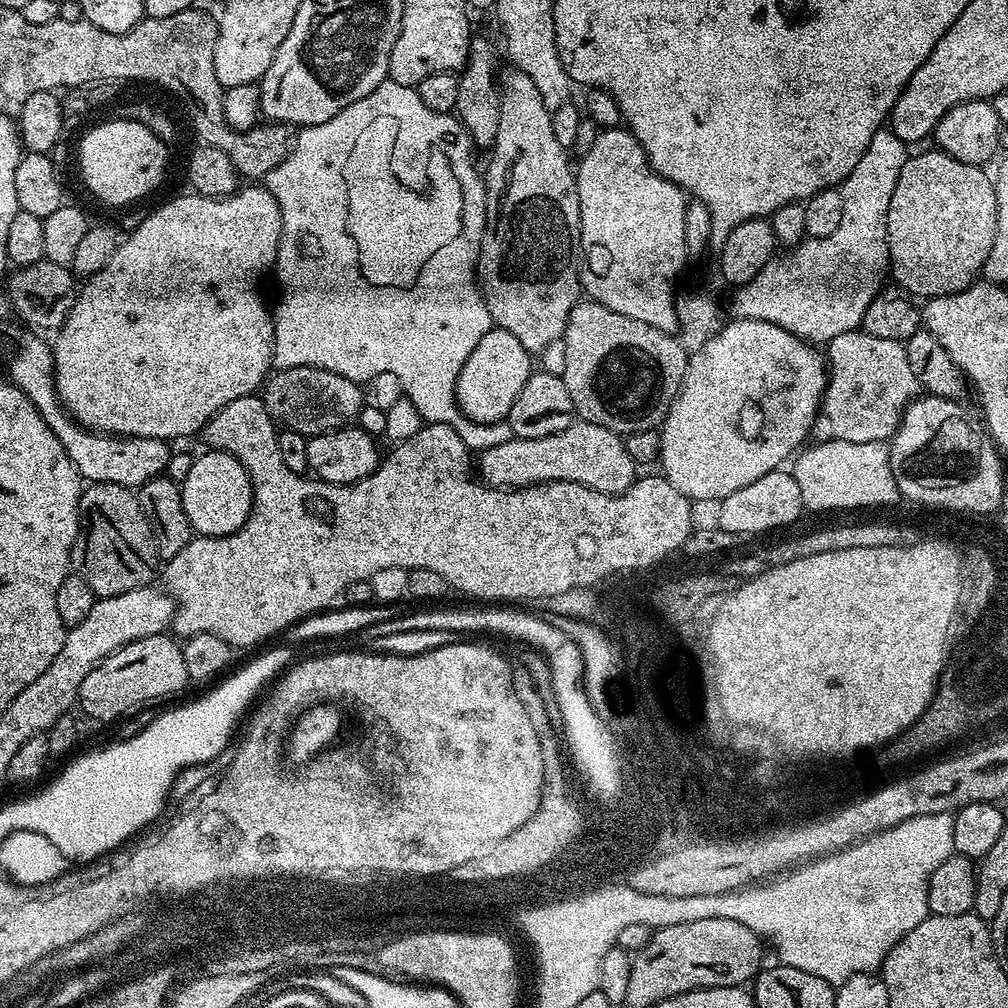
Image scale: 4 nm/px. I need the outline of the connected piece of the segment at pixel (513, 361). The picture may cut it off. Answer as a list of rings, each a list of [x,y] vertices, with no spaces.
[[[494,326],[482,337],[478,346],[474,346],[470,358],[466,358],[466,362],[460,367],[460,373],[456,379],[456,401],[460,404],[461,412],[479,424],[498,424],[507,421],[510,406],[514,406],[514,398],[518,398],[518,390],[526,386],[528,377],[533,371],[533,357],[522,346],[522,342],[518,342],[514,334],[506,334],[506,330]]]

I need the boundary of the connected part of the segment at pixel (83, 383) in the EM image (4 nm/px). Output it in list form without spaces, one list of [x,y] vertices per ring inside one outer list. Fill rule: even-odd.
[[[241,187],[230,196],[217,198],[187,194],[188,196],[176,196],[173,200],[158,205],[153,212],[151,209],[145,215],[138,227],[131,229],[121,239],[110,262],[106,262],[102,270],[83,281],[84,289],[75,293],[72,307],[68,309],[68,317],[55,333],[56,340],[52,344],[56,393],[60,396],[64,411],[83,428],[118,436],[141,436],[176,442],[179,436],[192,436],[195,432],[197,435],[206,426],[208,419],[222,410],[222,406],[234,402],[234,398],[253,395],[267,381],[272,368],[274,326],[273,313],[260,297],[260,279],[263,278],[264,271],[267,268],[269,271],[276,263],[282,238],[282,210],[278,210],[278,202],[268,193],[267,187],[248,187],[252,188]]]

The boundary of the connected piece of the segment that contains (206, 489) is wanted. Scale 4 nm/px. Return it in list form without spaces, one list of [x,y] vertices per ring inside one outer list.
[[[204,450],[190,466],[190,474],[180,484],[182,506],[190,518],[193,533],[201,536],[228,536],[248,520],[252,509],[252,483],[238,458],[223,450]]]

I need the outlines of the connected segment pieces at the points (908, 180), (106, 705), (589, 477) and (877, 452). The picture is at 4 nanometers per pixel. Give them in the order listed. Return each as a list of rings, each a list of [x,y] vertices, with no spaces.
[[[939,150],[932,152],[920,152],[909,155],[906,166],[902,166],[902,174],[898,174],[898,182],[894,186],[894,194],[890,194],[890,210],[886,214],[886,234],[888,235],[888,262],[890,265],[890,276],[909,297],[924,296],[945,296],[961,292],[967,288],[983,273],[984,263],[994,246],[994,234],[996,233],[996,223],[998,222],[998,206],[996,205],[996,186],[991,175],[984,173],[985,169],[978,164],[967,164],[950,154]]]
[[[168,634],[138,638],[107,656],[102,663],[94,666],[94,670],[90,670],[90,674],[86,674],[86,682],[82,682],[80,687],[78,708],[99,722],[116,720],[151,700],[172,696],[189,687],[184,650],[175,642]]]
[[[574,422],[566,430],[546,438],[509,438],[490,444],[486,451],[479,453],[478,476],[493,488],[529,488],[532,484],[565,480],[615,494],[624,492],[638,479],[638,465],[630,458],[621,433],[606,430],[606,426]]]
[[[821,440],[813,445],[797,455],[796,465],[790,468],[809,513],[828,512],[831,508],[872,508],[875,504],[892,504],[901,499],[890,466],[887,443]]]

